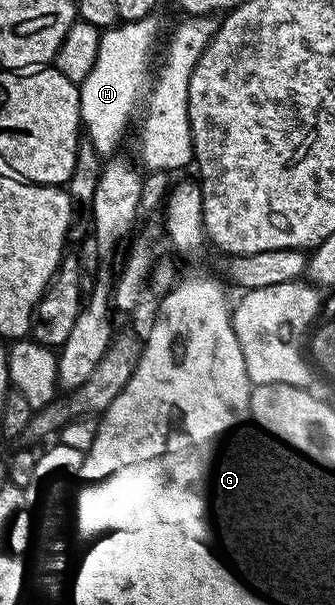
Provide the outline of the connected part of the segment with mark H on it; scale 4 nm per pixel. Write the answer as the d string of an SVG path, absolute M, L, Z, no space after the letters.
M151 16L135 22L122 22L102 31L96 64L92 64L92 72L88 72L86 79L81 82L78 92L85 137L95 146L99 155L110 156L106 154L112 153L126 134L126 125L134 114L138 93L146 82L146 65L150 62L150 53L158 38L156 19Z

